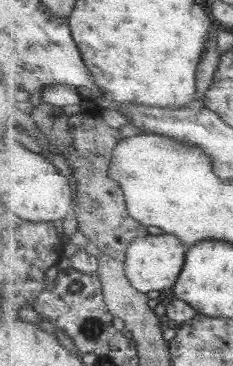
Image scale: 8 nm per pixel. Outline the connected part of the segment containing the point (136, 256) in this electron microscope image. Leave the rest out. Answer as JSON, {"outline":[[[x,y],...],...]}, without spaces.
{"outline":[[[159,234],[148,235],[137,238],[127,251],[125,261],[125,272],[129,280],[138,291],[148,293],[148,291],[159,291],[163,289],[173,289],[182,273],[186,261],[188,247],[178,240],[176,235]]]}

